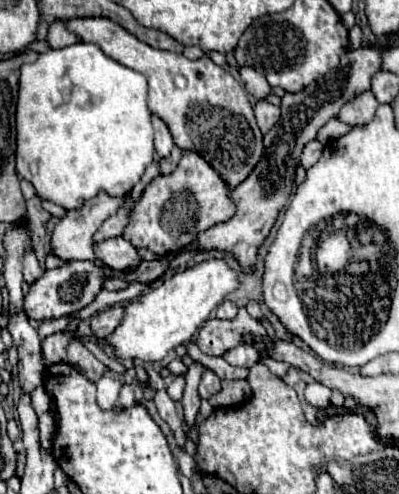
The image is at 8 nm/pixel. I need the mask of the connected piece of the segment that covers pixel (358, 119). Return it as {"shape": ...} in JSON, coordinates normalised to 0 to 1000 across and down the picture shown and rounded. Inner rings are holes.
{"shape":[[[910,186],[890,202],[880,202],[860,215],[850,243],[865,251],[880,251],[880,255],[915,255],[935,243],[945,215],[950,215],[945,198],[930,186]]]}

